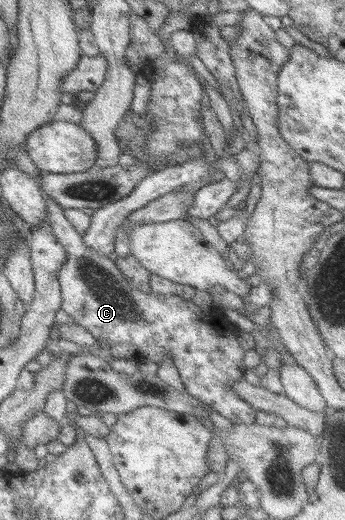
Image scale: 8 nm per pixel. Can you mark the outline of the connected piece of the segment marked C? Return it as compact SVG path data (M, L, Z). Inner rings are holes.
M44 197L44 200L45 221L50 225L57 243L65 248L65 263L55 274L60 287L60 310L68 314L77 325L87 330L87 334L92 336L101 348L109 349L111 345L130 344L136 351L139 351L136 352L134 358L140 362L141 359L151 361L156 366L160 365L161 359L164 359L164 355L167 354L173 366L178 370L184 391L192 395L192 398L196 398L202 404L210 407L230 423L253 424L254 409L236 396L235 392L230 391L230 384L234 384L236 380L243 377L242 359L245 351L236 341L236 332L234 330L232 332L230 330L220 331L218 327L215 327L212 316L204 316L204 311L200 311L188 298L182 298L176 294L140 292L140 290L132 288L116 268L113 257L94 254L83 244L81 234L78 234L65 219L63 208L48 197Z

